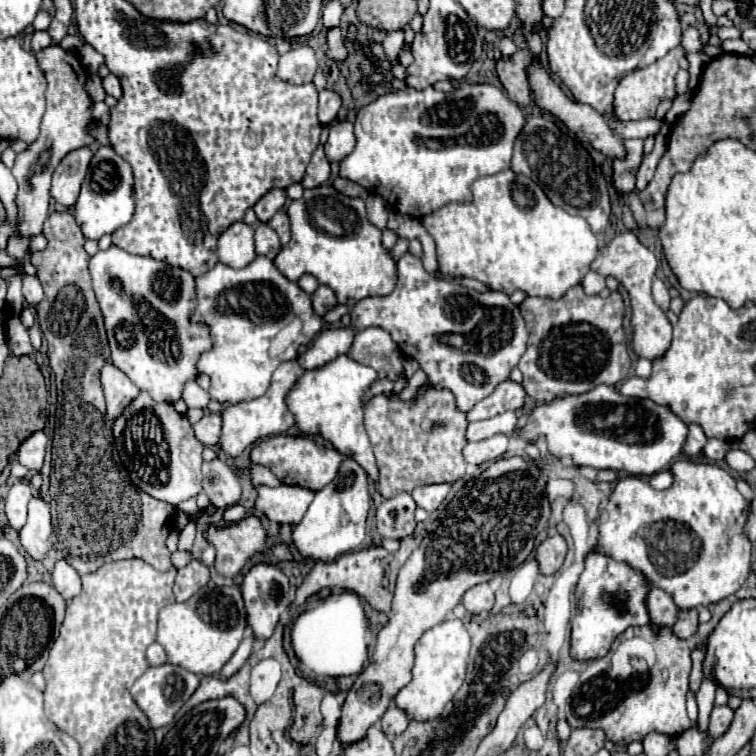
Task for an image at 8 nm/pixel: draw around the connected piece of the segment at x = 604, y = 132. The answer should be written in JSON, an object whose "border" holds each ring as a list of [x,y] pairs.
{"border":[[[534,63],[530,69],[528,69],[528,77],[530,77],[530,87],[532,87],[532,99],[534,103],[544,109],[544,111],[550,111],[552,115],[556,115],[558,119],[562,119],[566,123],[566,127],[578,135],[578,139],[590,143],[594,149],[598,149],[600,153],[608,155],[608,157],[624,157],[624,145],[622,145],[622,139],[610,129],[608,121],[598,113],[594,111],[590,105],[580,105],[576,101],[572,101],[570,97],[566,97],[566,93],[560,89],[560,85],[556,85],[550,77],[550,73],[540,65],[540,63]]]}

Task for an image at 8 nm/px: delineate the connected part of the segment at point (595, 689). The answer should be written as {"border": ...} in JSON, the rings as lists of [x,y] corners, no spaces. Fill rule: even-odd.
{"border":[[[644,627],[640,635],[650,639],[656,649],[656,663],[644,675],[632,675],[628,679],[614,679],[610,675],[610,655],[600,661],[590,661],[580,673],[580,681],[566,705],[566,719],[570,727],[604,729],[606,739],[616,745],[628,745],[630,741],[642,741],[648,733],[666,733],[678,737],[680,733],[696,727],[686,713],[686,691],[690,677],[690,645],[678,639],[672,627],[654,629]]]}

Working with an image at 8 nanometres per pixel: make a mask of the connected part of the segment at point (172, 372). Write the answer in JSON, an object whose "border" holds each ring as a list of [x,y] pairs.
{"border":[[[114,245],[90,259],[90,275],[102,309],[112,363],[156,401],[178,401],[182,385],[196,377],[198,357],[212,347],[208,327],[190,323],[194,277],[180,267],[126,253]]]}

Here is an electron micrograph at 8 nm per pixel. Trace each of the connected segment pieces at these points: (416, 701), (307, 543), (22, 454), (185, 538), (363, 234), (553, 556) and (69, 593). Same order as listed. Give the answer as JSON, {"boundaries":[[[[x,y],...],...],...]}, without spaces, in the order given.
{"boundaries":[[[[448,619],[426,631],[414,649],[416,659],[412,669],[412,681],[404,689],[400,689],[400,693],[396,695],[396,705],[418,721],[436,719],[464,681],[468,651],[470,635],[460,619]]],[[[344,455],[336,479],[330,481],[324,489],[316,491],[316,497],[310,503],[304,519],[292,531],[292,541],[304,557],[318,561],[332,561],[336,555],[348,553],[364,541],[368,509],[370,509],[368,475],[354,461],[352,455]]],[[[36,431],[30,437],[26,437],[18,451],[14,453],[14,461],[18,461],[20,465],[24,465],[26,469],[30,469],[32,473],[40,471],[42,461],[44,461],[44,449],[46,449],[49,439],[46,439],[44,431]]],[[[188,523],[188,525],[180,531],[178,551],[190,551],[190,549],[192,549],[192,543],[194,543],[194,535],[196,535],[196,523]]],[[[320,185],[316,189],[306,189],[302,199],[292,201],[288,207],[288,217],[292,225],[290,243],[276,255],[276,267],[290,279],[298,281],[302,275],[314,275],[322,285],[334,289],[338,303],[354,307],[364,297],[370,295],[388,295],[396,285],[396,265],[390,257],[390,251],[382,247],[382,231],[366,219],[366,209],[362,199],[352,199],[336,191],[332,185]]],[[[558,533],[544,539],[536,547],[536,561],[540,565],[542,575],[554,575],[556,571],[560,571],[564,557],[566,557],[566,541]]],[[[60,559],[60,561],[56,563],[54,571],[52,571],[52,585],[54,585],[54,589],[56,589],[66,601],[74,599],[74,597],[80,593],[80,589],[82,589],[78,571],[72,569],[64,559]]]]}

